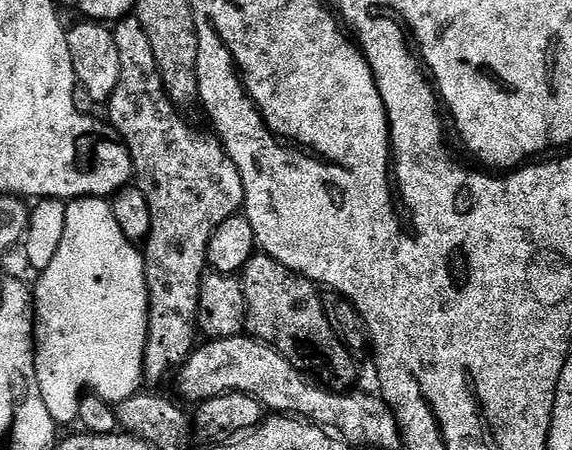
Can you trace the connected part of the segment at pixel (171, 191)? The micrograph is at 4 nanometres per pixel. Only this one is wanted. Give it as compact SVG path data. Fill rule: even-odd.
M134 17L122 19L115 24L114 34L122 71L112 98L106 104L106 110L108 110L106 119L112 130L128 146L128 152L132 158L135 186L142 189L142 194L145 195L146 202L150 205L150 229L152 231L142 247L149 293L148 336L144 353L143 382L149 385L149 383L160 383L163 379L171 380L180 370L181 365L192 356L197 346L196 314L200 300L200 286L208 267L210 237L214 237L214 229L218 229L222 221L226 221L243 208L244 186L238 169L226 153L224 144L219 138L212 133L207 135L204 131L195 131L180 116L183 114L176 104L169 99L160 70L154 61L154 49L150 49L150 41L140 22Z

